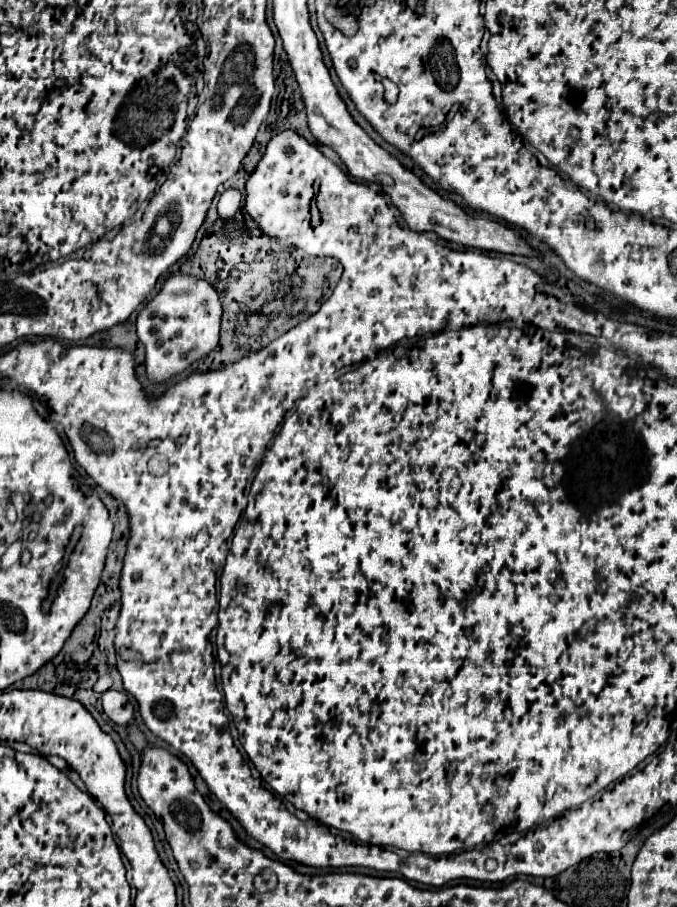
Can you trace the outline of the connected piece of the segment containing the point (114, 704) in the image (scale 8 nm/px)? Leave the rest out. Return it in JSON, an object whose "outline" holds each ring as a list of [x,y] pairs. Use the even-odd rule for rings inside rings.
{"outline":[[[108,689],[106,693],[102,693],[102,705],[104,705],[104,713],[118,725],[128,725],[130,723],[130,715],[134,713],[132,703],[128,701],[124,691],[116,691],[116,689]]]}

